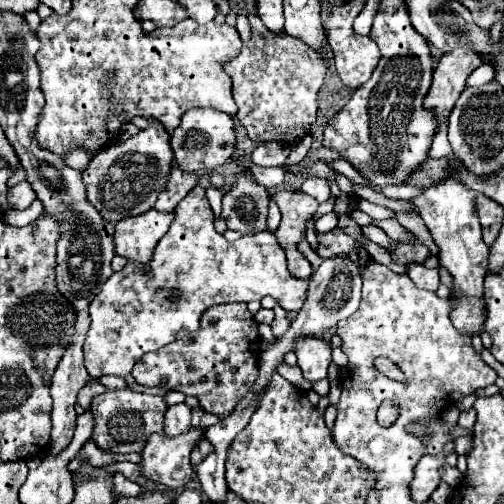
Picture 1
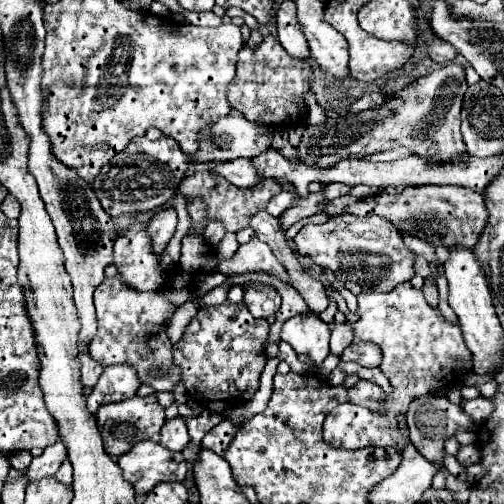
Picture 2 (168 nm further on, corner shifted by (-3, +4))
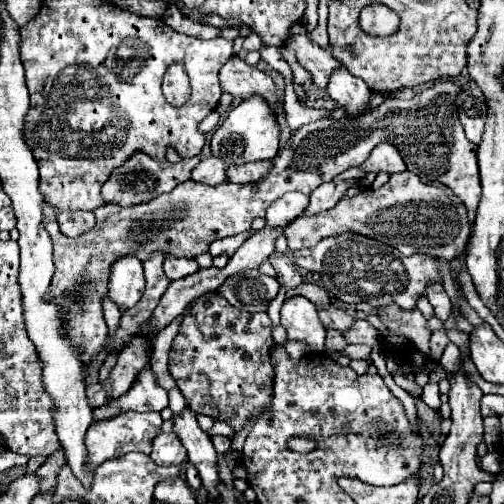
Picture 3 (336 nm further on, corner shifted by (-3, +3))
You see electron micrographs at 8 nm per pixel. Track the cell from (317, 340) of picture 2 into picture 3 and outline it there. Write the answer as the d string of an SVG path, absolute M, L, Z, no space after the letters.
M301 295L285 299L281 307L281 325L287 329L287 339L305 341L311 351L325 349L325 329L317 307L309 299Z

